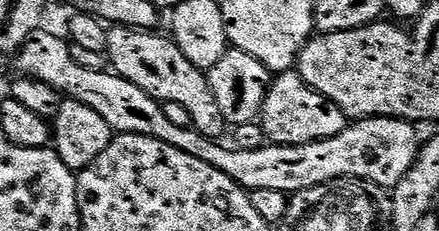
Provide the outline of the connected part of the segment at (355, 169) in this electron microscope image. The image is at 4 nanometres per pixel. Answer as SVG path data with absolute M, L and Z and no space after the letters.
M370 116L350 122L336 137L297 146L266 144L264 148L267 152L281 153L276 160L274 190L292 195L347 176L361 178L376 188L394 189L415 164L421 150L418 142L403 136L403 127L402 120Z

